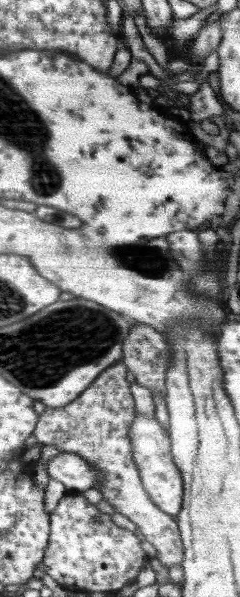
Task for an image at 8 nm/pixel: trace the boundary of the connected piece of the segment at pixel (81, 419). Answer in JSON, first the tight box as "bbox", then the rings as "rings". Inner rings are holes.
{"bbox":[33,361,185,570],"rings":[[[120,361],[101,374],[68,405],[47,407],[39,416],[39,424],[33,435],[43,445],[55,446],[59,452],[81,455],[89,461],[89,465],[103,473],[101,482],[95,488],[114,507],[115,512],[127,516],[136,524],[141,536],[157,550],[156,557],[169,570],[173,564],[181,565],[185,550],[178,523],[152,502],[150,494],[141,484],[139,469],[133,461],[129,428],[135,420],[135,408],[125,376],[127,370],[126,364]]]}

